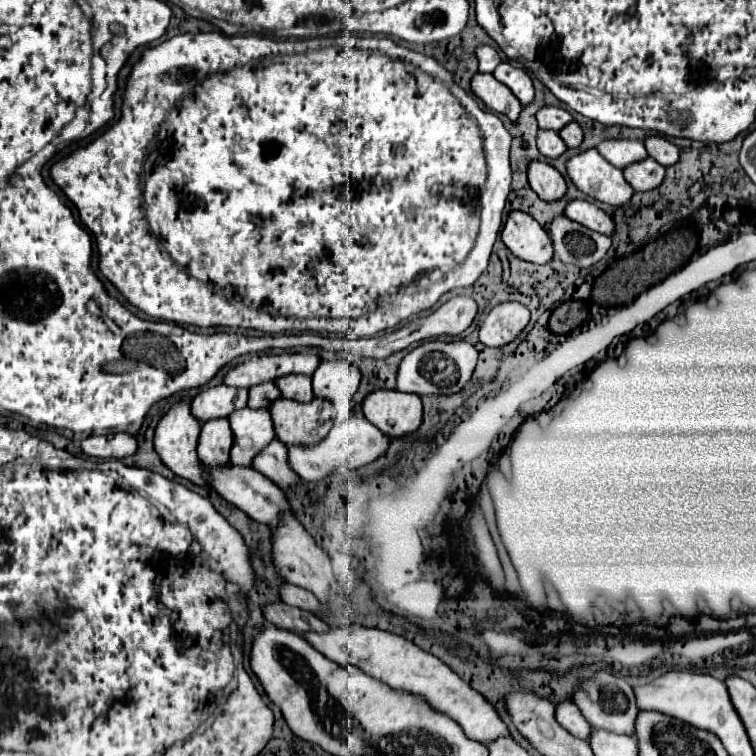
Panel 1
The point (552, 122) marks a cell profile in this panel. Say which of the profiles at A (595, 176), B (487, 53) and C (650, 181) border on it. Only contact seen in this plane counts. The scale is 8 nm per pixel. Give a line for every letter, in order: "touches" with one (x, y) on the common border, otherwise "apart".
A: apart
B: apart
C: apart

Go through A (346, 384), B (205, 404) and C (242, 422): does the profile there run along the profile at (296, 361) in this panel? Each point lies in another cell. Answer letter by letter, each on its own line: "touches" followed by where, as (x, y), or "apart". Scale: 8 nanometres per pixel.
A: touches (316, 368)
B: touches (236, 386)
C: apart

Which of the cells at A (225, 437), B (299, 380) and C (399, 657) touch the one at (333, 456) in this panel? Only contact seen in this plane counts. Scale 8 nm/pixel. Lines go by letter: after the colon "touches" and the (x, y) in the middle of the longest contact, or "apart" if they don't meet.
A: apart
B: apart
C: apart

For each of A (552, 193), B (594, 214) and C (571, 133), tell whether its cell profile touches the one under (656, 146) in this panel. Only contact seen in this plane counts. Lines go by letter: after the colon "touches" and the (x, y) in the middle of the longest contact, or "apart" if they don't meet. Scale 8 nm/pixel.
A: apart
B: apart
C: apart

